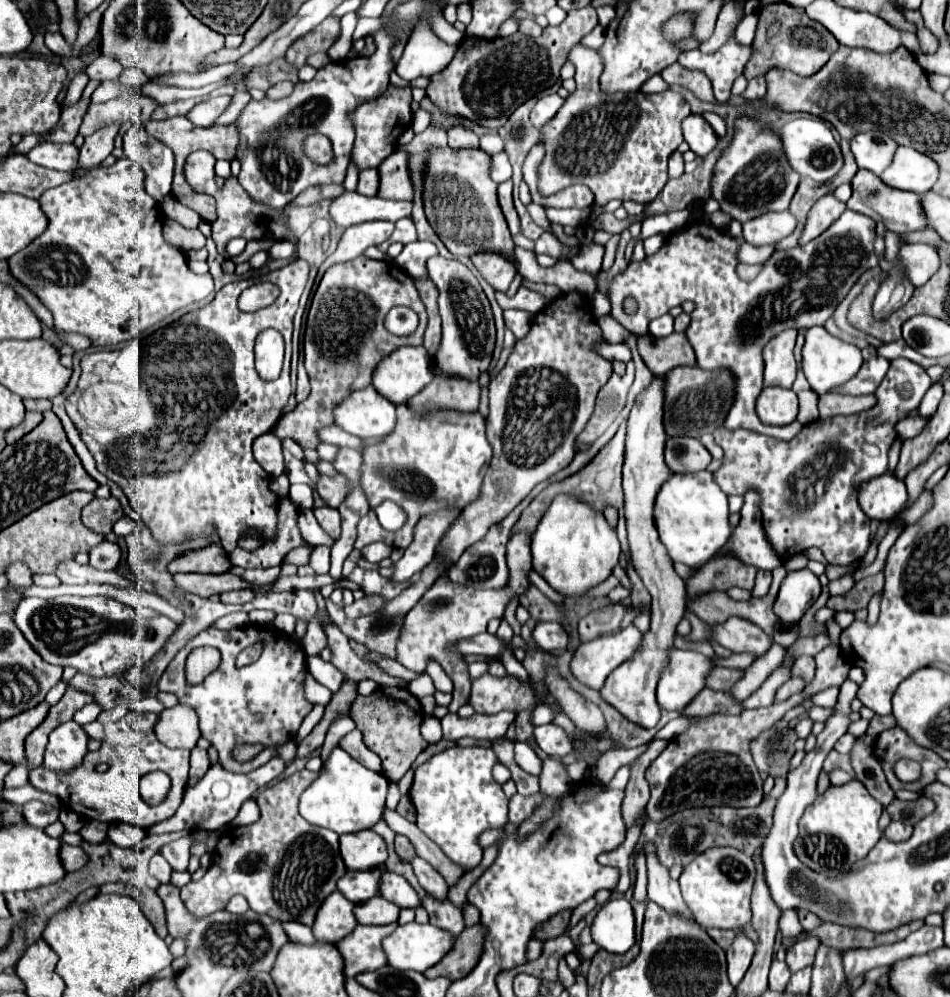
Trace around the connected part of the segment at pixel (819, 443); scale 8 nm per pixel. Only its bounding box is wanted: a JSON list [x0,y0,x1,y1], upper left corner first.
[715,359,931,565]

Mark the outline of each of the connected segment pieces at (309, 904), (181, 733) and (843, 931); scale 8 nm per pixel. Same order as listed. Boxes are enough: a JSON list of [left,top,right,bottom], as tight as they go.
[[181,769,347,925],[155,705,199,749],[809,921,923,951]]

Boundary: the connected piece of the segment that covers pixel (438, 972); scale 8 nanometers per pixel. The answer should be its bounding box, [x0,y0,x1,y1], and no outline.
[425,925,481,981]

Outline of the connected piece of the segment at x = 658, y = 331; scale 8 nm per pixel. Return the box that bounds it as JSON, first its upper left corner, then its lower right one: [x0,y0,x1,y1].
[649,313,673,337]

